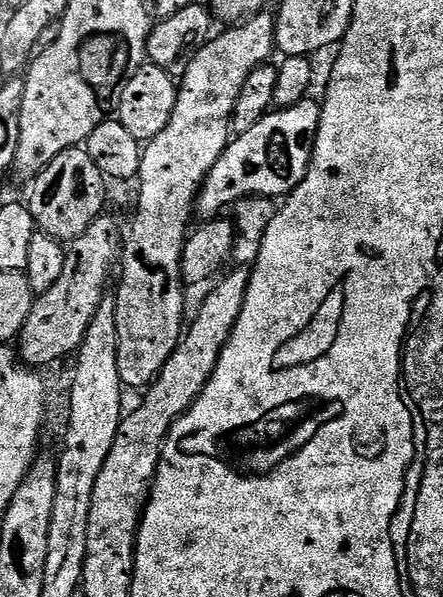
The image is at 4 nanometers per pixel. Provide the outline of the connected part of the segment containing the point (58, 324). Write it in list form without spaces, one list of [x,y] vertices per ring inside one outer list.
[[[103,213],[98,219],[84,229],[81,237],[69,244],[64,269],[60,272],[56,285],[48,289],[34,301],[34,308],[24,321],[22,333],[16,340],[17,350],[20,352],[20,358],[28,367],[43,369],[49,363],[58,363],[65,355],[73,356],[77,352],[78,346],[84,341],[84,333],[88,333],[88,325],[92,325],[92,317],[96,317],[96,309],[100,301],[108,294],[106,287],[110,283],[110,270],[115,270],[116,260],[120,255],[120,239],[118,243],[118,223],[109,213]]]

